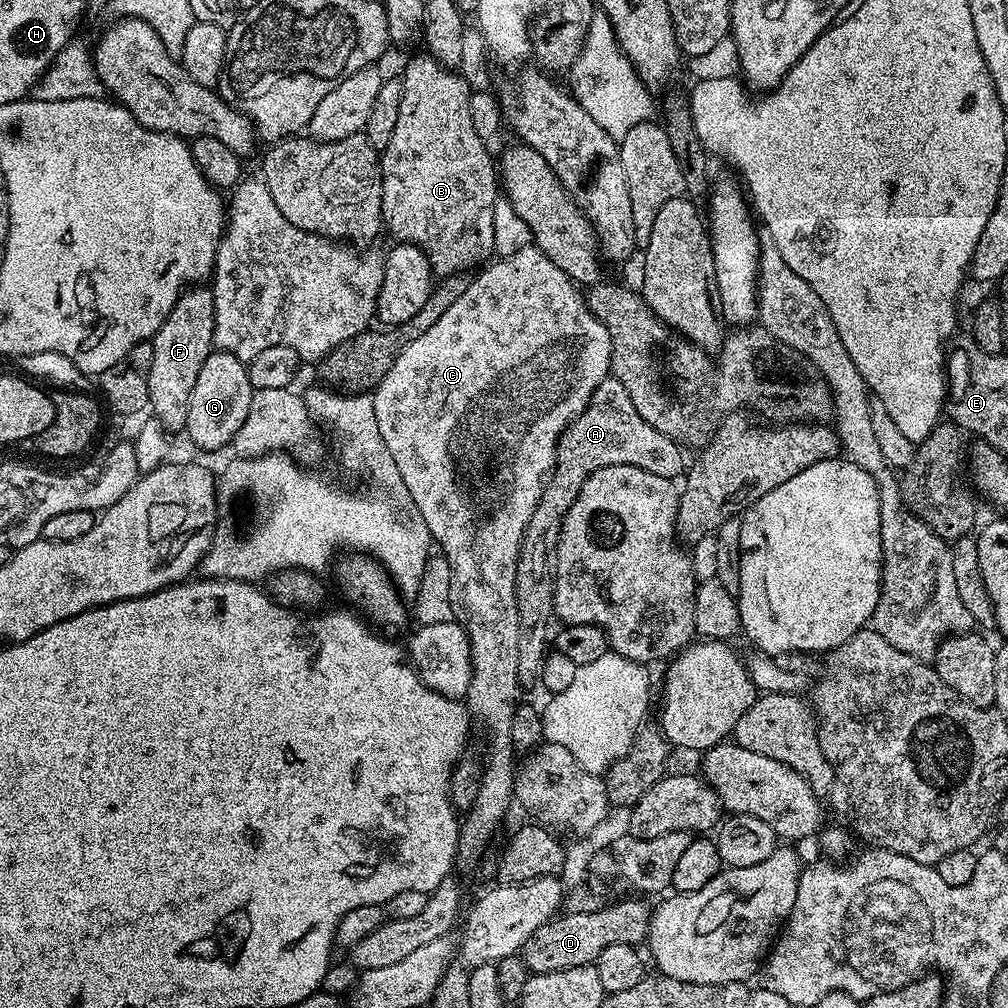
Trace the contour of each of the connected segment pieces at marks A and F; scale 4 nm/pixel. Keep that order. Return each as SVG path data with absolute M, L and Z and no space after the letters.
M614 378L598 385L587 406L568 423L556 443L556 465L542 490L542 498L538 498L538 506L534 506L534 514L530 514L516 563L518 678L521 685L541 683L544 660L550 651L548 627L554 624L556 610L554 590L558 538L562 534L562 522L570 506L574 506L578 490L582 490L582 482L586 482L594 470L606 466L638 466L650 470L650 474L658 474L658 478L675 481L686 468L686 459L680 452L683 452L681 445L662 434L662 430L654 430L654 426L638 414L630 394L626 394L626 386Z
M192 286L176 297L174 310L162 322L162 326L151 338L154 362L150 362L148 403L155 423L162 425L169 433L176 434L183 429L186 412L190 406L190 390L198 382L198 370L202 362L214 350L214 298L208 286Z

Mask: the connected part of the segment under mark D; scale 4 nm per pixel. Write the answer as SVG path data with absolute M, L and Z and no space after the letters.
M647 899L624 900L621 904L605 903L598 910L593 912L568 912L557 915L555 918L547 920L530 938L526 938L524 947L520 949L519 956L526 962L529 973L537 972L557 972L558 970L570 970L574 966L595 965L598 954L606 950L606 946L618 946L619 944L643 945L648 939L648 927L652 921L651 903L647 904Z

